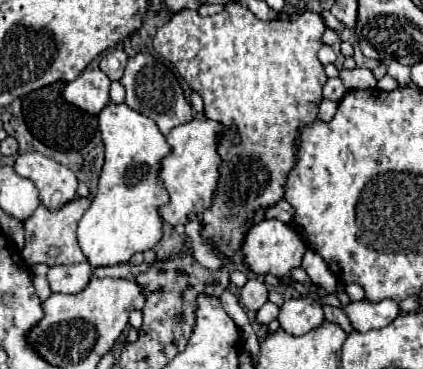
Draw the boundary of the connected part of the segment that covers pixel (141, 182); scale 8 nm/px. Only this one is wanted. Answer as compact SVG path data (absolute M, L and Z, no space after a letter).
M109 102L99 112L99 130L105 144L99 192L77 230L79 246L93 270L129 262L131 254L145 252L161 240L159 204L167 202L167 192L159 188L159 160L171 150L157 124L127 104Z

